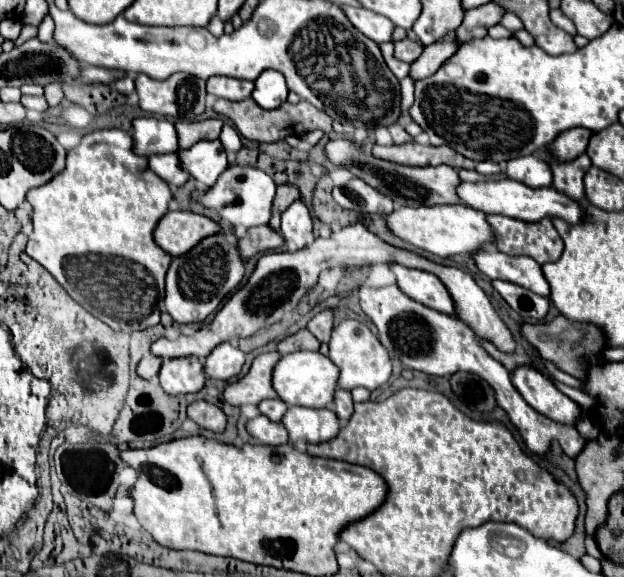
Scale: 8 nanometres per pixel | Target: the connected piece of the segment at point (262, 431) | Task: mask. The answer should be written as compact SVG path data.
M258 414L256 418L252 418L246 424L246 428L262 444L286 444L290 440L288 438L288 430L284 428L282 422L272 422L272 420L264 418L262 414Z

